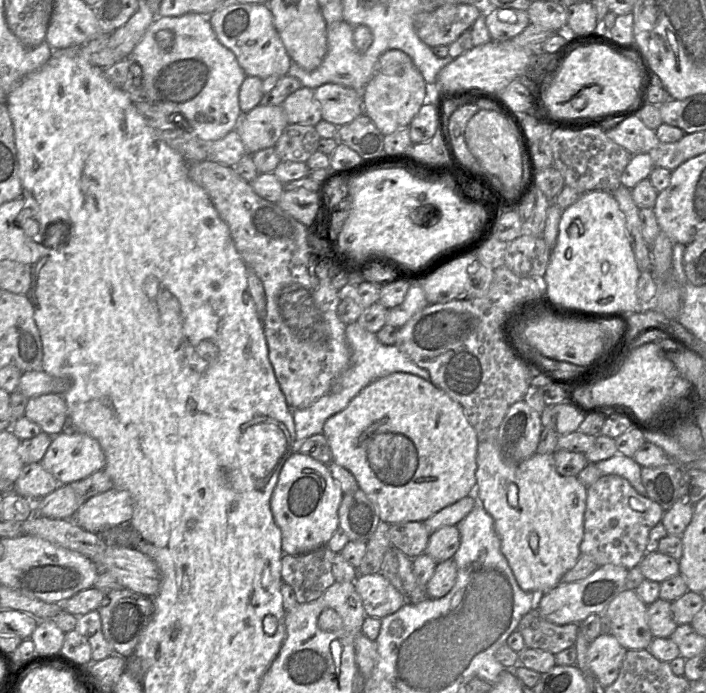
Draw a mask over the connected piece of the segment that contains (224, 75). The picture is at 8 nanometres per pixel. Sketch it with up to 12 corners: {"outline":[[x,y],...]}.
{"outline":[[156,17],[126,58],[203,142],[244,115],[247,75],[209,17]]}

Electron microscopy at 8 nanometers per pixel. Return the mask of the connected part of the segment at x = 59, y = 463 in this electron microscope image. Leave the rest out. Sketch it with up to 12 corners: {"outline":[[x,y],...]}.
{"outline":[[54,436],[40,463],[60,485],[103,470],[96,439]]}

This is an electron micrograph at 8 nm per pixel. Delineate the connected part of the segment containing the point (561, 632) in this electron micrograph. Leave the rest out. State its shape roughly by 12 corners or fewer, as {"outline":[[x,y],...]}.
{"outline":[[534,607],[517,630],[527,648],[555,655],[575,645],[579,624],[551,623]]}

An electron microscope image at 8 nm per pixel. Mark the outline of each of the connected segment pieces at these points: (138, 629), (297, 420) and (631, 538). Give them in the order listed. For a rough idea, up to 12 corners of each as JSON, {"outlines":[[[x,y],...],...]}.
{"outlines":[[[127,588],[97,610],[113,654],[129,657],[154,613],[153,599]],[[346,326],[347,368],[327,394],[292,411],[296,449],[321,434],[373,381],[398,372],[430,381],[395,345]],[[625,478],[587,487],[580,552],[630,570],[664,513]]]}

